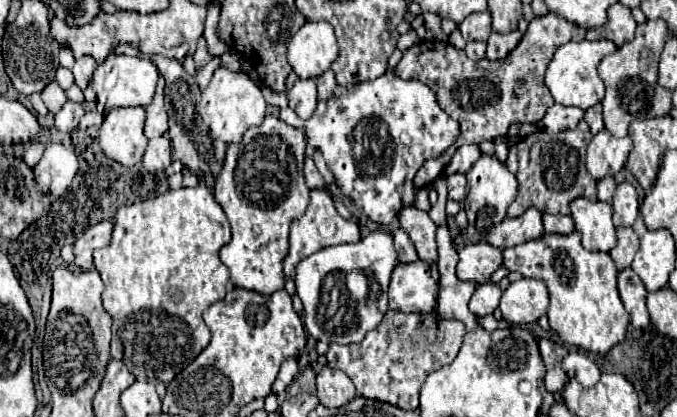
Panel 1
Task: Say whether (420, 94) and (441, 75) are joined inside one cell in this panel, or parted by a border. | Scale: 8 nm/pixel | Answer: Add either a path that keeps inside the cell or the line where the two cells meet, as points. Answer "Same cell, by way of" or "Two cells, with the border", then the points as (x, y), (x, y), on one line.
Two cells, with the border (396, 68), (399, 77), (419, 80), (421, 83), (428, 85), (435, 92), (438, 104), (443, 108), (443, 111), (446, 111), (453, 119)

